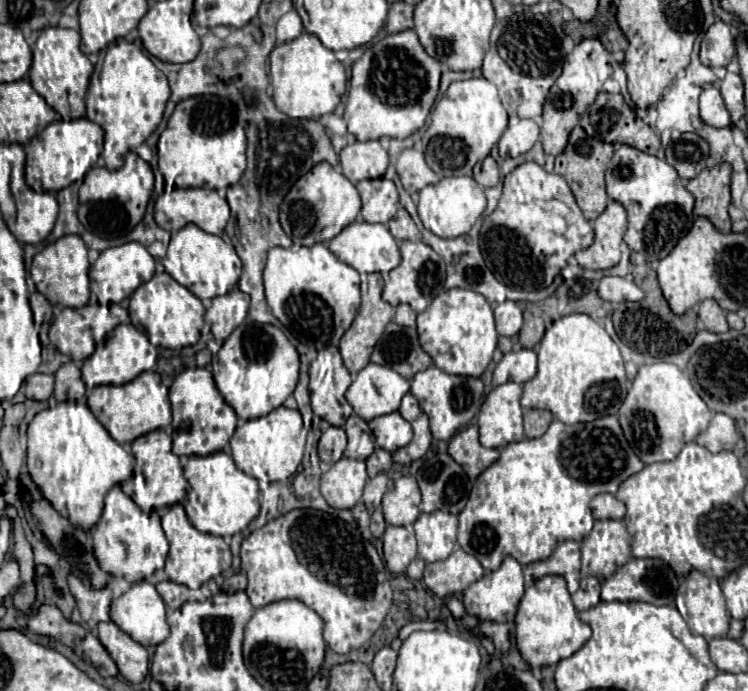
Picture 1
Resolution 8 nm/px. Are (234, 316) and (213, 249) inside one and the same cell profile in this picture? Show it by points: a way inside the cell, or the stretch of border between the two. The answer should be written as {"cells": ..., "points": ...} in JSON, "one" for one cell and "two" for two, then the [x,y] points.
{"cells":"two","points":[[212,299],[217,298],[218,296],[223,296],[224,294],[231,292],[235,287],[237,287]]}

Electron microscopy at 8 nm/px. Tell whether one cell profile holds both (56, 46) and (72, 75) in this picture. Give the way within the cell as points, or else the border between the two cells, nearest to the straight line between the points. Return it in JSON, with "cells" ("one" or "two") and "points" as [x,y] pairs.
{"cells":"one","points":[[66,60]]}

